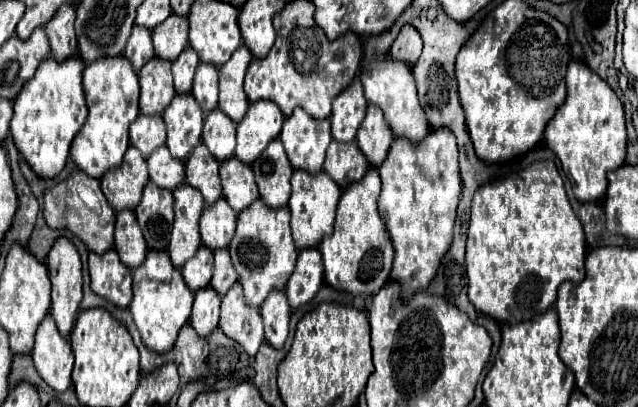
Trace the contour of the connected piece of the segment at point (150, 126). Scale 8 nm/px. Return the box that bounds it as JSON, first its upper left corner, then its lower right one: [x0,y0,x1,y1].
[129,114,165,158]

